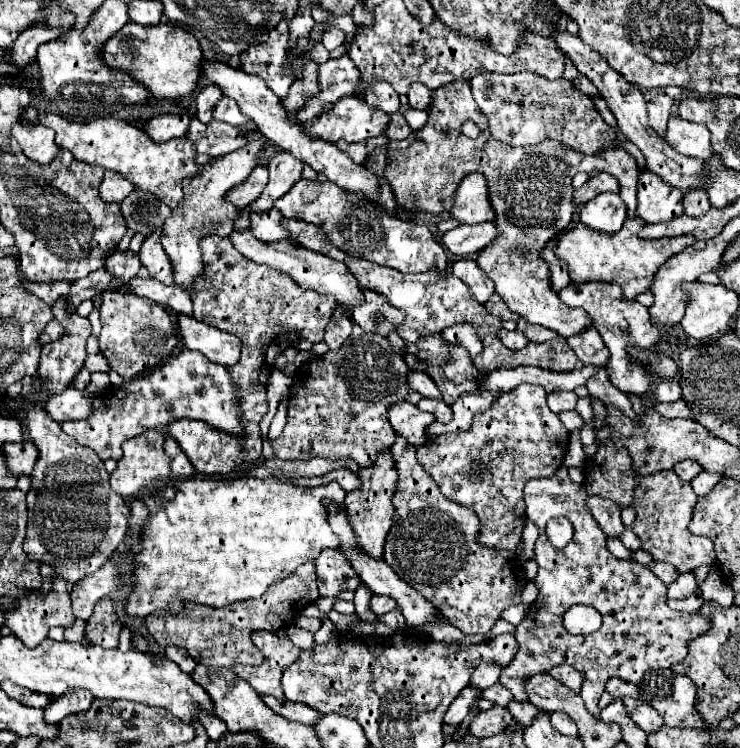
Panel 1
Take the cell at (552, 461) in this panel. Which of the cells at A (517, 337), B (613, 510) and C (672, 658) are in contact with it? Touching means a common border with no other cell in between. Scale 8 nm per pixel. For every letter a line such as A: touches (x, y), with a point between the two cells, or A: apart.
A: apart
B: apart
C: touches (526, 484)

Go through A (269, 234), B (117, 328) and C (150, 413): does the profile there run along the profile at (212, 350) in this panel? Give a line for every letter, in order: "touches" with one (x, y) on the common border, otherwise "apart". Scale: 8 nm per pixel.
A: apart
B: touches (178, 328)
C: touches (206, 357)

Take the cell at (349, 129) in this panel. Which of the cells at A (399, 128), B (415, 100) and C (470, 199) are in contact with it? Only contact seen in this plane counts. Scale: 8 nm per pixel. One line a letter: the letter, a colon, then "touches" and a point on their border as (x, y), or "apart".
A: touches (387, 125)
B: apart
C: apart

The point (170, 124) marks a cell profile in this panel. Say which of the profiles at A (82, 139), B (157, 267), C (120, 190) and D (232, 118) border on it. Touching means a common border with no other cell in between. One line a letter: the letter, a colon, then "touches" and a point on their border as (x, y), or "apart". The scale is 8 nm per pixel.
A: touches (159, 142)
B: apart
C: apart
D: apart

